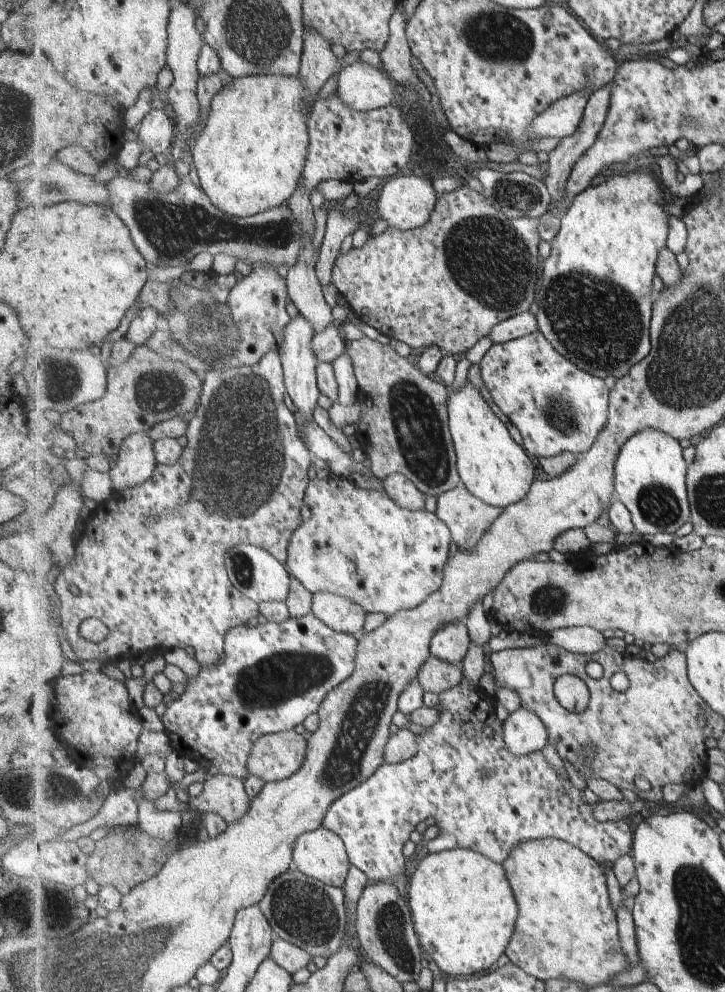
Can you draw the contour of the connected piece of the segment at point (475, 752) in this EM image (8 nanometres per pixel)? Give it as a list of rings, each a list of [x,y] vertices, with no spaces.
[[[464,680],[461,685],[455,687],[453,690],[447,690],[445,694],[441,694],[440,696],[441,718],[439,718],[439,722],[417,737],[420,743],[419,752],[406,762],[396,764],[385,762],[384,765],[377,770],[377,773],[373,774],[372,778],[369,778],[369,781],[363,782],[360,786],[355,786],[354,790],[341,796],[341,798],[332,805],[332,809],[329,810],[329,813],[324,819],[322,827],[339,834],[341,838],[344,839],[350,862],[367,876],[369,883],[393,882],[393,884],[399,888],[401,896],[407,898],[410,880],[407,874],[408,860],[403,856],[403,846],[407,844],[408,837],[411,836],[411,832],[415,831],[417,824],[421,824],[421,822],[424,822],[427,818],[434,818],[435,825],[439,830],[437,838],[433,838],[433,840],[429,840],[426,843],[426,849],[430,854],[463,848],[481,852],[481,854],[485,854],[487,858],[491,858],[495,860],[495,862],[503,863],[511,856],[513,850],[515,850],[521,842],[559,838],[564,842],[572,843],[573,846],[580,847],[585,854],[589,854],[589,856],[595,858],[597,862],[601,864],[601,867],[605,866],[605,872],[607,872],[607,870],[613,871],[615,862],[617,862],[621,856],[625,856],[625,854],[631,855],[634,836],[632,826],[627,826],[627,822],[613,822],[613,824],[611,824],[611,822],[605,822],[605,824],[603,824],[603,822],[596,820],[596,816],[593,814],[594,804],[589,804],[589,802],[585,800],[584,790],[579,791],[579,788],[575,788],[569,778],[559,776],[557,770],[547,762],[547,758],[543,756],[543,752],[537,751],[525,756],[516,756],[505,746],[504,722],[501,722],[501,720],[497,718],[497,714],[495,714],[496,708],[493,708],[493,704],[488,704],[491,700],[493,700],[493,697],[488,696],[483,688],[473,684],[471,680]]]

